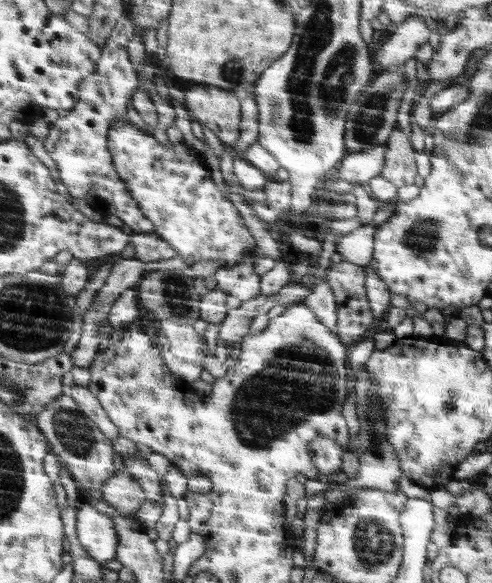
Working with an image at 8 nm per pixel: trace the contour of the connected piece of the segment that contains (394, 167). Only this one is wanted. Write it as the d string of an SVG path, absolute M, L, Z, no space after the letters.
M398 122L394 123L391 135L385 143L384 156L381 176L398 188L414 183L418 174L414 161L414 149Z

